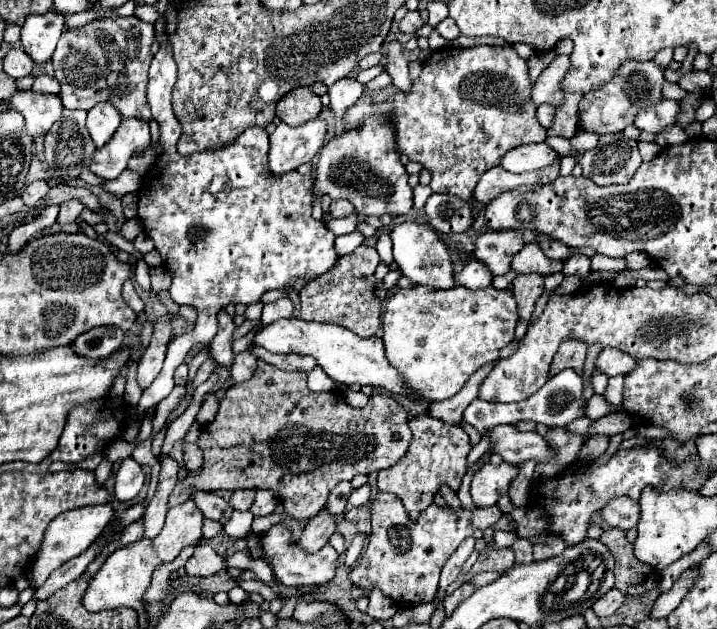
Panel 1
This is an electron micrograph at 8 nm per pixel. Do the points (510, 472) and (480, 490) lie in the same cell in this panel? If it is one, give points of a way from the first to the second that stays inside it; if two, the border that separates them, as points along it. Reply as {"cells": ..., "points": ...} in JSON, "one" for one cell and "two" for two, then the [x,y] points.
{"cells":"one","points":[[490,480]]}

